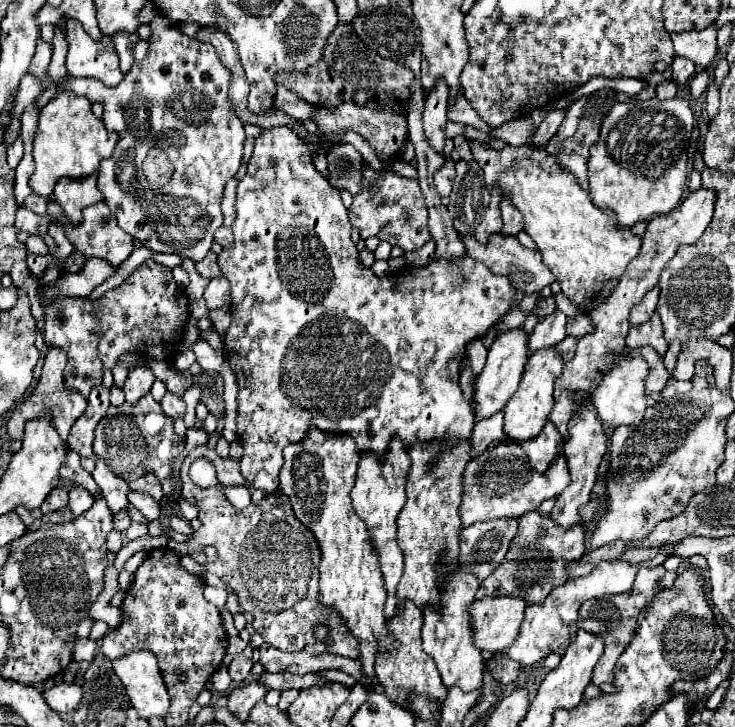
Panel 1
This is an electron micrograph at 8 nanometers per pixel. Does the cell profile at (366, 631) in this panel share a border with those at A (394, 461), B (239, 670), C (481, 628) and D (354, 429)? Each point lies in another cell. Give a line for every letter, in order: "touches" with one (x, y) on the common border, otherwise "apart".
A: touches (369, 539)
B: apart
C: apart
D: touches (304, 437)

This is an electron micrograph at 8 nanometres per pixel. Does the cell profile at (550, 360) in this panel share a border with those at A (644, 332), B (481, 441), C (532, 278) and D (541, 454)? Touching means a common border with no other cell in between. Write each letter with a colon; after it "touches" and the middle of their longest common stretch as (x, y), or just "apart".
A: apart
B: touches (502, 426)
C: apart
D: touches (535, 436)

